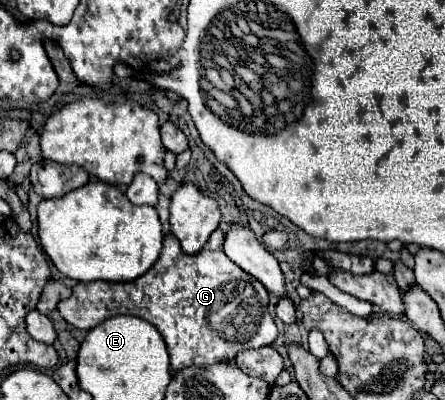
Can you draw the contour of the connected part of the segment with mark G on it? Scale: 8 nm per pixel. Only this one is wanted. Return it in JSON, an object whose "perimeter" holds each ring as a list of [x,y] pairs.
{"perimeter":[[[216,229],[196,257],[186,255],[180,249],[180,241],[174,235],[166,235],[160,257],[148,273],[130,283],[76,283],[72,287],[72,295],[66,301],[60,301],[58,311],[62,319],[66,319],[70,325],[78,329],[92,329],[114,315],[134,315],[152,323],[160,331],[160,335],[164,335],[164,343],[170,353],[170,365],[176,371],[190,365],[206,367],[222,361],[234,361],[234,357],[244,349],[258,349],[270,345],[278,337],[278,329],[268,313],[266,287],[252,275],[242,271],[236,263],[230,263],[230,259],[222,251],[222,243],[224,233]]]}

